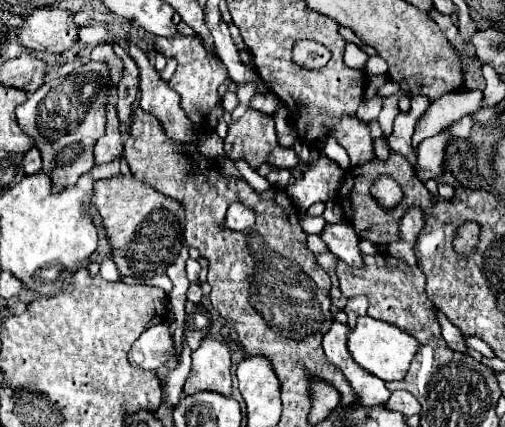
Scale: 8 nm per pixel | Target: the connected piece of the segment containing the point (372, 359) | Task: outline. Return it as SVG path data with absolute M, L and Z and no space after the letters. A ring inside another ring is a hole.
M365 315L365 317L359 317L357 325L349 333L347 347L349 347L349 353L353 355L353 359L363 369L381 377L383 381L397 381L407 375L407 369L419 351L419 341L413 335L409 335L407 331L399 329L397 325L391 325L391 323Z

